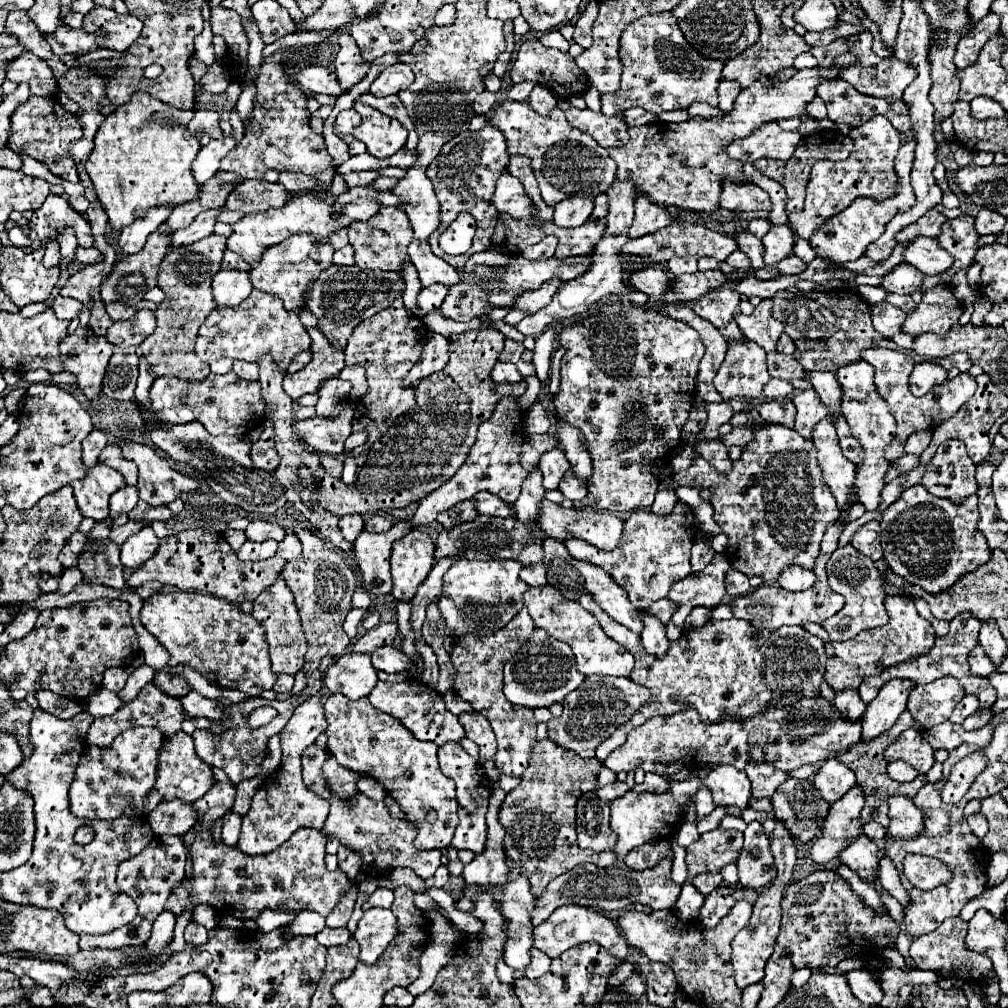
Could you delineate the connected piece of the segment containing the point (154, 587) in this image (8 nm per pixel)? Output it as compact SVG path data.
M145 582L145 584L137 586L137 588L133 588L133 592L137 592L137 594L141 596L141 600L147 600L149 596L157 594L161 588L163 588L163 584L161 584L161 582Z

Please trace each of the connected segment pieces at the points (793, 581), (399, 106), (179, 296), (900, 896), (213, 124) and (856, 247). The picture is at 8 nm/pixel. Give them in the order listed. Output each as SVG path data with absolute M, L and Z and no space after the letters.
M793 566L793 568L785 568L785 572L781 572L777 584L785 590L791 590L791 592L801 592L801 590L807 590L811 588L813 584L817 582L817 576L813 572L809 572L807 568L801 568L801 566Z
M367 92L367 94L361 94L357 100L361 100L363 104L367 104L367 106L371 106L371 108L377 108L379 112L383 112L383 114L399 120L401 126L405 126L407 130L413 130L413 122L409 120L403 102L401 102L395 94L393 94L393 96L385 96L385 98L377 98L377 96L373 96L371 92Z
M211 234L189 246L171 248L161 262L159 288L165 292L165 300L155 310L157 328L139 346L145 360L149 360L155 376L177 376L183 380L203 380L209 376L209 364L201 362L195 354L195 338L199 326L205 322L209 312L215 308L211 282L221 270L221 260L225 252L225 236Z
M883 856L883 860L881 860L881 872L879 872L879 880L881 880L881 886L893 896L893 898L897 898L899 900L899 904L901 906L911 906L911 896L907 894L907 890L901 886L901 880L899 880L899 874L897 874L897 870L895 870L895 866L893 866L893 862L887 858L887 856Z
M195 110L193 120L189 122L189 132L191 134L209 134L211 138L221 138L223 132L219 128L221 116L213 110Z
M909 140L899 148L899 154L895 158L895 170L897 170L897 176L899 176L897 196L893 196L893 198L889 198L881 204L877 204L875 200L855 200L849 208L845 208L833 220L829 220L829 224L825 228L819 228L815 232L815 236L809 240L811 248L817 252L817 256L829 258L829 260L839 262L839 264L861 258L865 254L865 248L885 232L885 226L893 218L893 212L911 208L913 190L911 190L911 184L909 184L909 172L911 172L911 166L913 166L913 158L915 158L915 140Z

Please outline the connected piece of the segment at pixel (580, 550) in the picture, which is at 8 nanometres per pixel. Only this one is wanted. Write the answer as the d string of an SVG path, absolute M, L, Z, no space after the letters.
M679 502L665 518L653 512L633 512L625 522L621 544L613 552L603 552L579 538L567 538L563 544L573 558L601 566L613 580L617 580L617 584L629 594L635 608L649 608L655 600L665 598L677 580L691 574L689 552L695 532L697 526L691 508L685 502Z

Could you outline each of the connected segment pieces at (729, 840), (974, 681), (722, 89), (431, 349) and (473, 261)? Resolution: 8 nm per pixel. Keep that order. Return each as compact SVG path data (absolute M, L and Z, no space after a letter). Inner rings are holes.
M713 832L701 834L697 842L687 848L687 870L689 878L703 872L721 872L723 866L737 860L737 852L741 852L739 838L727 836L723 842L713 842Z
M963 612L963 614L955 616L955 618L949 622L949 632L947 632L943 638L937 638L935 644L933 644L933 648L931 648L927 654L921 654L921 656L917 656L915 660L907 660L905 664L895 664L893 668L887 668L885 672L881 672L881 674L877 674L877 676L867 676L867 678L861 682L861 686L859 686L861 700L863 700L865 704L869 704L869 702L877 696L879 688L881 688L885 682L889 682L891 678L909 678L909 680L915 680L917 684L925 684L925 682L933 682L933 680L937 680L937 678L941 678L941 676L955 676L955 678L963 684L963 688L965 688L967 694L979 696L980 709L991 708L991 704L994 704L997 699L996 691L991 688L991 684L989 684L987 678L977 678L977 676L973 676L973 674L969 672L969 664L967 664L967 654L969 654L969 650L977 644L977 632L979 632L979 628L981 628L981 622L979 622L971 612Z
M721 82L717 92L719 92L719 108L723 112L731 112L733 104L735 104L735 98L741 92L741 86L737 82Z
M429 332L427 342L425 342L423 352L421 352L421 358L407 372L403 386L415 388L423 378L427 378L435 372L441 372L445 368L447 360L449 360L449 340L437 332Z
M495 248L491 250L485 250L481 254L473 254L469 258L469 264L465 264L463 272L469 272L469 268L477 268L477 264L489 264L489 266L505 266L507 264L507 256L497 252Z

